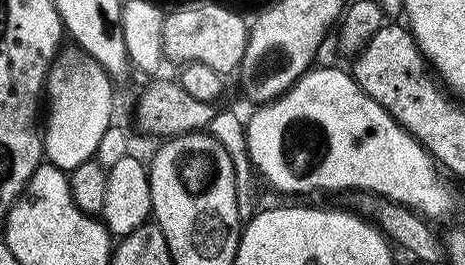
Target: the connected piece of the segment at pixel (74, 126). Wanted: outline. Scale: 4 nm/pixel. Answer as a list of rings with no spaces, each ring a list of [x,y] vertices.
[[[78,48],[64,49],[55,60],[55,65],[51,68],[51,73],[47,75],[47,85],[45,87],[46,97],[51,97],[51,111],[46,111],[45,125],[42,127],[43,153],[46,161],[52,162],[57,168],[65,171],[72,171],[77,168],[77,164],[85,164],[92,161],[97,152],[97,144],[101,144],[101,136],[113,124],[111,118],[111,85],[113,79],[111,75],[104,72],[89,55],[83,53]]]

